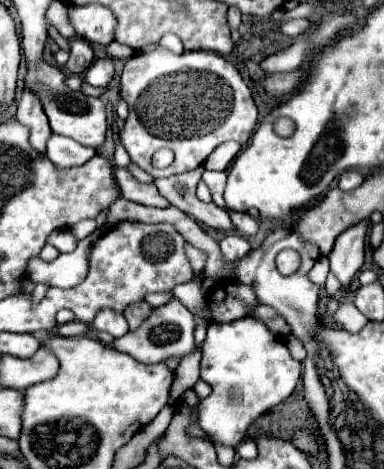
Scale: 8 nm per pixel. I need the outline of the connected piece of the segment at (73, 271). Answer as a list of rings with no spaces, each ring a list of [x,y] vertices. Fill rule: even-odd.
[[[122,220],[106,222],[100,230],[96,230],[88,238],[80,240],[78,248],[74,252],[60,254],[54,262],[44,262],[40,258],[32,258],[30,264],[28,264],[28,278],[34,280],[34,282],[44,282],[48,286],[56,286],[56,288],[72,288],[72,286],[76,286],[78,282],[82,282],[82,278],[86,278],[88,258],[90,258],[90,250],[94,248],[94,242],[104,232],[108,232],[110,228],[114,228],[120,222]]]

